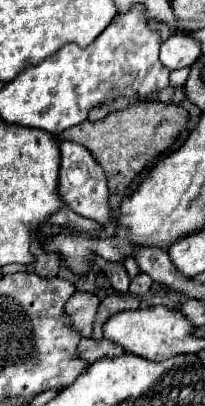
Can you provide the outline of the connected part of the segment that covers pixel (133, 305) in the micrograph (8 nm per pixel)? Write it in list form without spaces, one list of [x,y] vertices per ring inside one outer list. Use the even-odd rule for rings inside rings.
[[[107,296],[101,304],[99,304],[99,314],[95,316],[95,324],[93,324],[93,334],[91,338],[101,340],[103,338],[103,324],[109,316],[121,312],[121,310],[137,310],[139,308],[139,298],[137,296]]]

